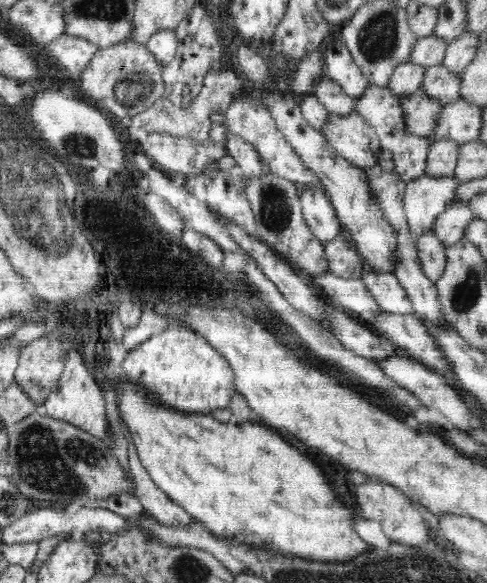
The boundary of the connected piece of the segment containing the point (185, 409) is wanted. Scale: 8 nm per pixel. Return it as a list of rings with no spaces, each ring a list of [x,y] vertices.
[[[172,321],[166,330],[141,342],[127,352],[123,374],[130,382],[148,391],[148,397],[157,404],[184,414],[208,414],[227,408],[237,392],[229,362],[197,332]]]

